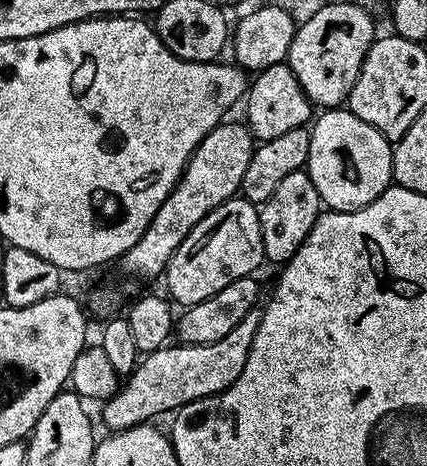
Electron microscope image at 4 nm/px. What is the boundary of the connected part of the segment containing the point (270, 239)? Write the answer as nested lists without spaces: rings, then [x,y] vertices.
[[[305,169],[292,171],[276,186],[276,192],[262,204],[258,211],[260,219],[260,239],[264,247],[264,258],[275,267],[281,267],[300,251],[300,247],[308,239],[316,219],[324,212],[320,195],[316,191],[316,183],[312,183],[310,174]]]

